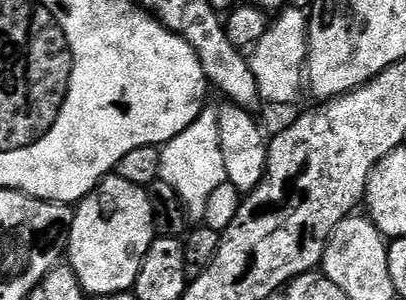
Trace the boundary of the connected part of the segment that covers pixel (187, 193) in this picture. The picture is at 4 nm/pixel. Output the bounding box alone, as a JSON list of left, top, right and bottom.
[161,113,228,217]

